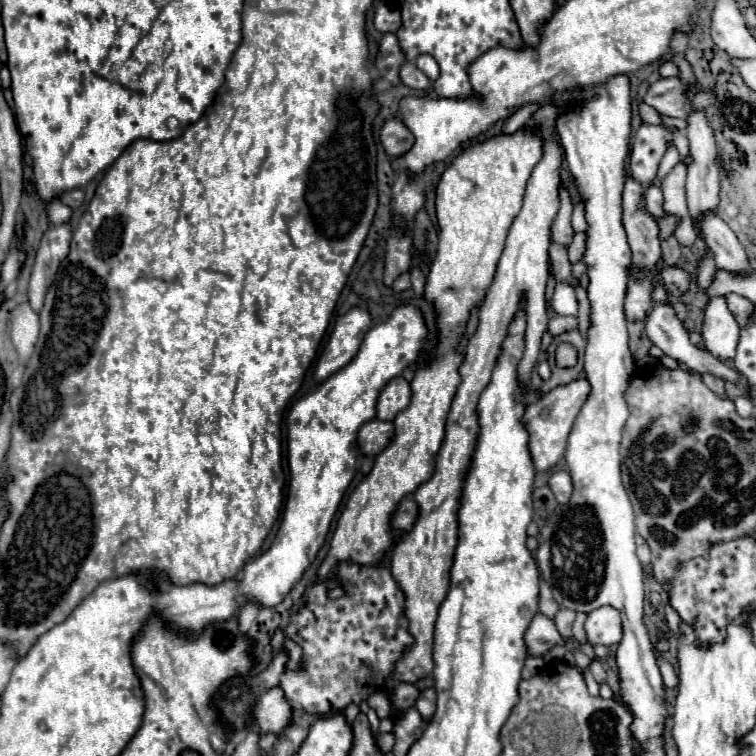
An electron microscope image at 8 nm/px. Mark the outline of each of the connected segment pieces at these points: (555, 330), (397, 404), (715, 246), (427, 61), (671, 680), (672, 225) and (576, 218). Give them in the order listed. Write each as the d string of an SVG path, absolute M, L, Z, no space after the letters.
M552 316L548 322L548 330L552 332L552 336L558 336L558 334L574 330L574 328L578 328L576 316Z
M402 376L392 378L378 396L378 406L376 406L378 418L394 420L396 414L402 412L410 404L410 396L412 396L410 384Z
M712 214L712 218L704 218L704 226L700 228L708 246L712 246L712 252L716 254L716 266L720 266L720 270L742 274L752 268L742 244L724 220Z
M422 54L422 56L418 56L416 58L416 66L434 82L438 76L440 76L440 68L438 68L438 62L432 58L432 56L428 56L428 54Z
M658 658L658 666L660 666L660 674L662 674L662 680L664 680L664 686L666 688L678 688L678 676L672 668L668 668L668 662L666 658Z
M676 214L654 216L654 220L656 220L658 228L660 228L660 232L658 232L658 238L660 238L660 240L666 240L666 238L670 238L670 236L674 234L676 226L680 224L680 216L676 216Z
M578 202L578 204L574 206L572 226L574 226L574 230L586 230L588 222L586 222L586 216L584 216L584 202Z

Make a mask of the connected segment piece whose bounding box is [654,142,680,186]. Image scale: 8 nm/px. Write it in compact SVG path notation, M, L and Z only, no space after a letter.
M668 142L668 150L666 150L666 154L662 156L662 164L660 164L660 170L658 170L658 176L656 176L656 180L654 180L654 184L658 186L660 182L662 182L662 178L678 164L678 160L680 160L680 154L678 154L678 150L676 150L676 146L672 144L672 142Z

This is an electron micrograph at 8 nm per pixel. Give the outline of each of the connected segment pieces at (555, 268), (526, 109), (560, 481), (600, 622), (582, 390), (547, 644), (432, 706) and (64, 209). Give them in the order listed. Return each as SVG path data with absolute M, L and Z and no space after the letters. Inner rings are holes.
M550 240L548 256L550 256L550 260L548 260L550 262L550 274L556 278L556 282L566 282L568 286L576 288L580 282L572 274L572 262L568 260L568 248Z
M526 102L524 106L520 106L508 120L506 120L506 124L504 124L504 130L502 132L506 132L506 134L512 134L512 132L516 132L518 128L522 128L528 120L530 120L530 116L536 112L540 108L540 104L538 102Z
M564 470L554 472L550 476L550 480L548 480L548 486L552 488L552 492L554 492L554 496L556 496L556 500L560 504L566 504L568 502L570 494L572 494L572 478L570 478L568 472L564 472Z
M612 606L596 608L586 618L586 636L590 644L612 646L622 640L622 618L620 612Z
M580 378L570 384L556 386L546 396L542 396L538 402L528 404L524 422L530 432L530 454L532 454L532 460L534 460L534 466L538 472L548 472L564 456L568 434L572 430L572 424L574 424L580 408L588 400L588 394L590 394L590 382L586 378Z
M538 612L524 634L524 642L528 656L542 658L552 650L552 646L562 646L564 638L558 634L554 620Z
M432 688L422 690L422 694L420 694L418 702L416 702L416 710L420 712L420 716L424 720L430 720L434 716L434 712L436 712L436 692Z
M52 200L52 202L48 204L50 224L64 224L64 222L70 220L70 216L72 216L72 210L70 210L66 204L62 204L60 200Z

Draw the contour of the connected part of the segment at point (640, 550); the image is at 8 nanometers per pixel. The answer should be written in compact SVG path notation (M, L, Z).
M636 534L636 554L638 554L638 558L640 558L640 562L644 566L650 564L650 548L648 548L646 540L642 536L638 536L638 534Z

